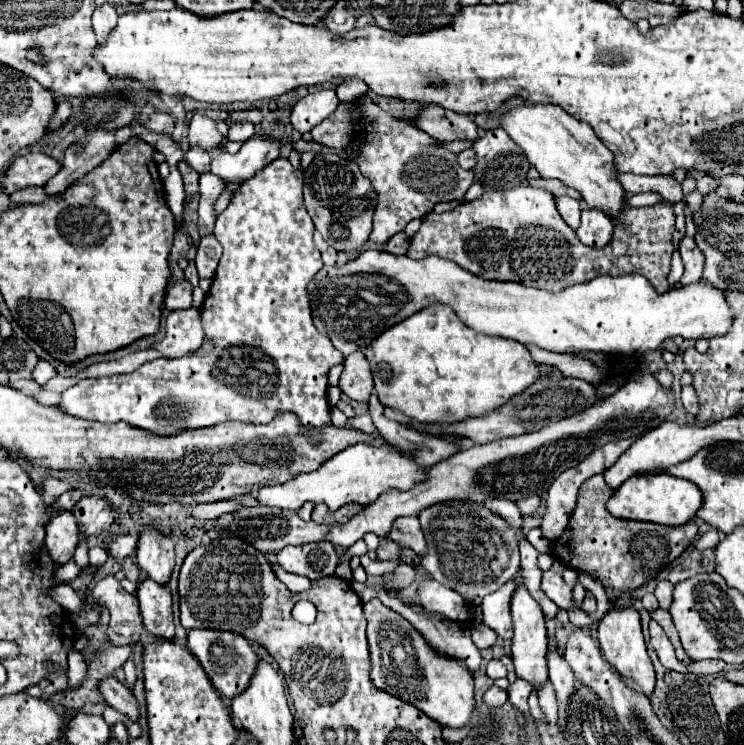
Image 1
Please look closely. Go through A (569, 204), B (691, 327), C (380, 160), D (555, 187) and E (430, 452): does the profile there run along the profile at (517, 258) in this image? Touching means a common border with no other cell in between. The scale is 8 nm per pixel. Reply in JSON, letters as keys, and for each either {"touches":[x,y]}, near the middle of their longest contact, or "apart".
{"A":{"touches":[562,217]},"B":{"touches":[537,287]},"C":{"touches":[425,214]},"D":{"touches":[547,190]},"E":"apart"}

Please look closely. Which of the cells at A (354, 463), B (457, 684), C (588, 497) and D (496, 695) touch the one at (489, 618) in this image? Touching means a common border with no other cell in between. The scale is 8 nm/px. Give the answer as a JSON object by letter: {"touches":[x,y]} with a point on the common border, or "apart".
{"A":"apart","B":"apart","C":"apart","D":"apart"}

